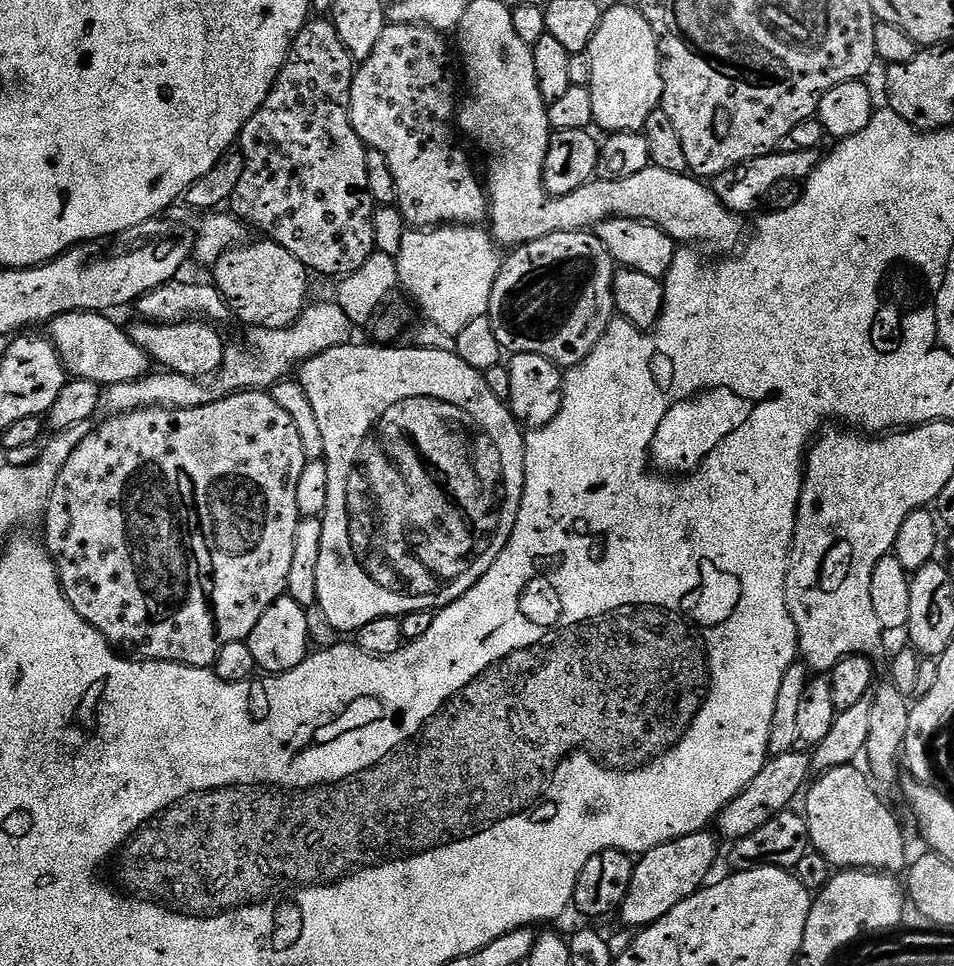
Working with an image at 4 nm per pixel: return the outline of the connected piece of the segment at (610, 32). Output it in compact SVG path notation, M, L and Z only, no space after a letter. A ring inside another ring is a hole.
M616 4L613 8L605 7L600 17L600 25L598 30L594 30L594 38L590 42L587 50L588 57L590 58L590 67L594 69L592 75L592 97L594 98L594 124L598 129L605 128L605 133L611 134L614 132L643 132L646 126L646 118L650 118L650 114L654 114L660 108L660 99L662 98L662 90L664 83L662 82L662 74L660 73L660 47L656 41L654 30L650 26L650 22L646 22L646 18L640 13L639 7L628 4Z

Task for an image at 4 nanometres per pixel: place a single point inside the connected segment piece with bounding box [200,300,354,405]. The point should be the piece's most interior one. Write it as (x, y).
(272, 353)

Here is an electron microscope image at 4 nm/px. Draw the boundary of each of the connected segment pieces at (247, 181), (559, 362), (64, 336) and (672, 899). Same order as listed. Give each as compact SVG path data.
M309 19L303 30L294 38L292 49L288 51L286 62L282 66L276 84L270 90L266 102L257 110L254 118L250 118L250 122L246 122L246 126L240 131L238 148L244 153L244 169L242 170L242 178L238 182L238 190L234 190L230 201L231 215L237 216L255 231L257 228L260 234L274 241L278 246L290 250L290 254L294 254L294 258L298 258L298 262L302 262L302 266L306 266L309 273L316 275L317 272L320 276L336 276L335 278L343 278L354 274L354 270L362 270L366 258L370 258L372 253L376 251L374 226L372 225L374 201L366 182L366 162L368 161L369 149L358 138L350 118L350 90L352 89L353 71L352 55L346 50L346 46L342 46L342 38L338 38L338 30L333 26L331 19Z
M581 230L578 232L555 232L537 240L531 240L528 244L519 245L515 250L509 252L512 253L509 256L507 253L500 265L500 273L494 282L494 294L490 294L490 306L488 307L487 314L494 326L494 334L498 337L498 342L509 353L525 352L526 354L538 354L564 370L570 369L576 364L581 364L594 350L594 346L598 346L602 334L606 334L606 330L610 326L610 322L613 320L614 313L616 312L612 287L614 286L618 265L613 260L610 250L606 250L606 246L602 246L602 242L596 237L595 231Z
M71 312L54 318L50 325L52 345L64 363L64 371L77 380L89 380L101 386L118 382L134 382L149 375L150 361L127 331L102 312Z
M705 830L671 840L643 853L635 861L630 890L618 909L618 917L620 916L621 922L624 923L621 925L628 930L643 930L658 922L658 918L670 914L670 910L674 910L678 902L690 898L705 887L709 879L707 876L711 874L712 867L720 856L719 843L721 844L721 841L711 831Z

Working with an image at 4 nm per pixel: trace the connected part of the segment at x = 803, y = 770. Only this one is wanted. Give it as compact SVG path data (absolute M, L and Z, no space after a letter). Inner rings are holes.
M797 750L771 757L762 766L758 778L754 778L754 782L750 782L750 786L746 786L746 790L742 790L738 798L734 798L721 810L714 821L715 831L725 841L728 839L728 842L746 838L746 834L754 834L754 830L766 826L770 818L774 818L780 812L787 812L793 807L792 799L796 795L799 797L805 791L812 775L812 757L807 751Z

